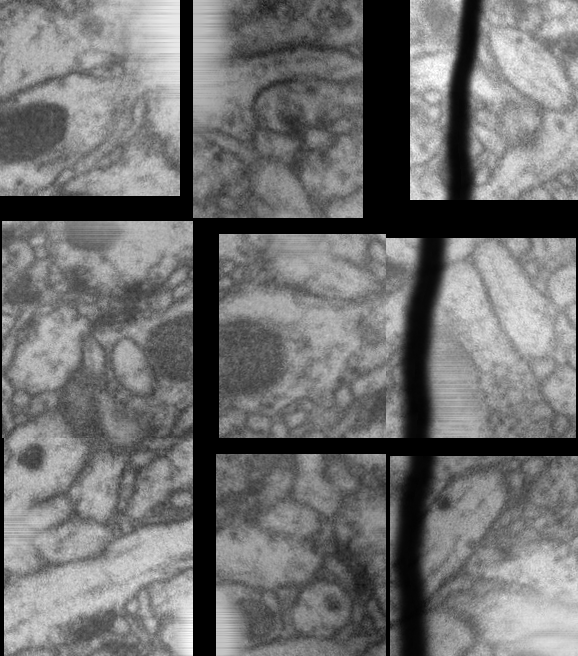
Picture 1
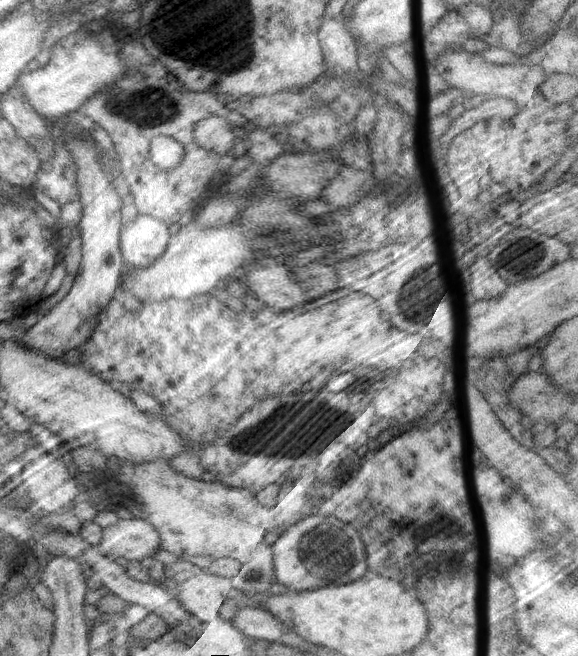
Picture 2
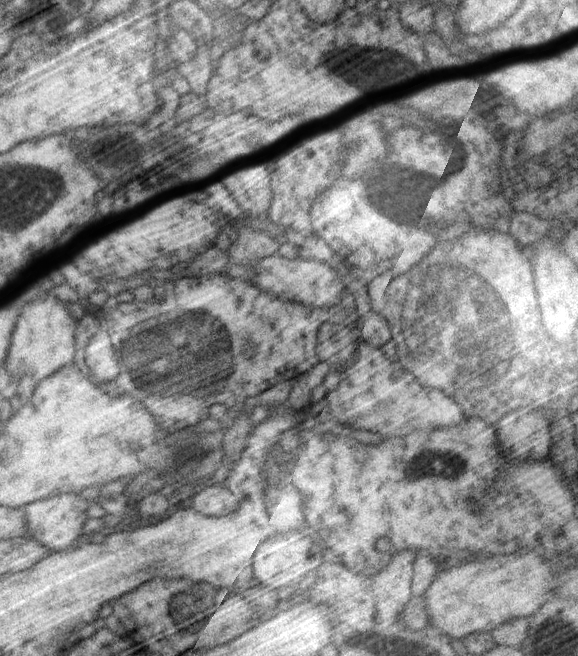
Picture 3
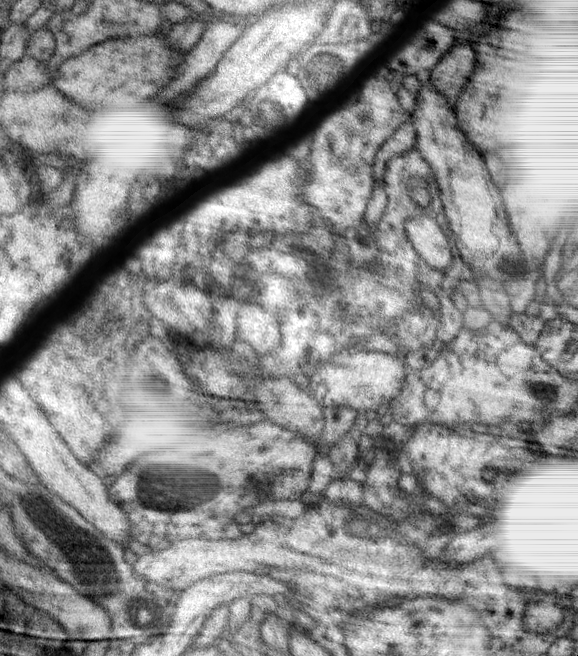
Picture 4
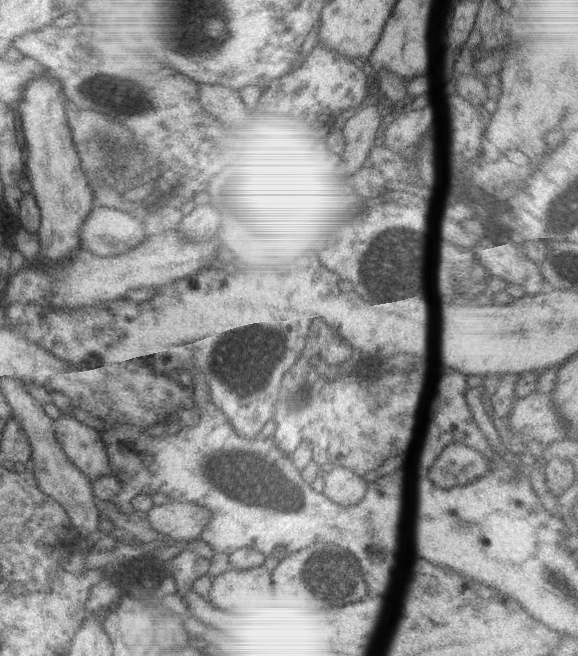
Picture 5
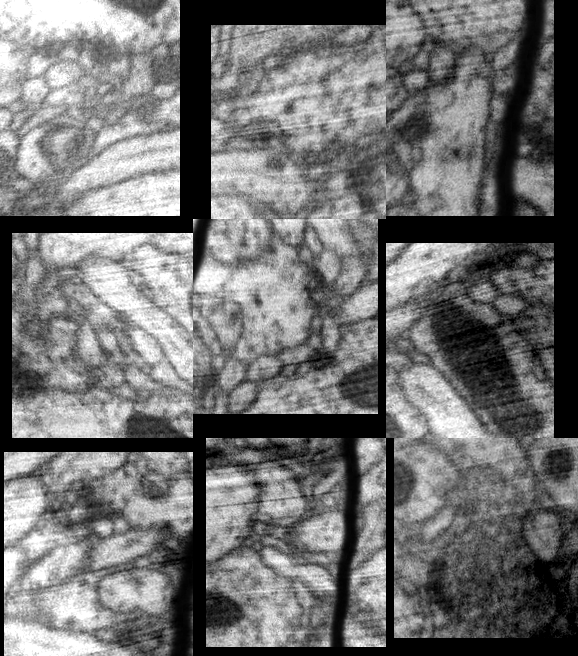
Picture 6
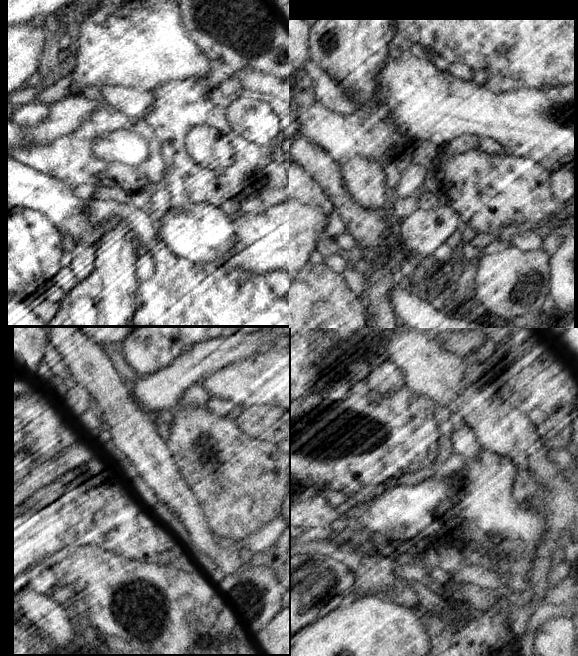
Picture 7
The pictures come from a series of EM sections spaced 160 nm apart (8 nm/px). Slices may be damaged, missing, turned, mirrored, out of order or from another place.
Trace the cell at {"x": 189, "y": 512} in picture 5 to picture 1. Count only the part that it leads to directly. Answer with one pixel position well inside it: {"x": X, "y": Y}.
{"x": 79, "y": 539}

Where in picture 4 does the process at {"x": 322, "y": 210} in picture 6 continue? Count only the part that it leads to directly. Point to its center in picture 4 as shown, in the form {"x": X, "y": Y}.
{"x": 117, "y": 12}

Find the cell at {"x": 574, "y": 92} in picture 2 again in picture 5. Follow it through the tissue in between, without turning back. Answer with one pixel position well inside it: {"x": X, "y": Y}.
{"x": 473, "y": 90}

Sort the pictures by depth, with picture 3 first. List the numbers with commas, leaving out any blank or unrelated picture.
3, 1, 4, 6, 7, 2, 5

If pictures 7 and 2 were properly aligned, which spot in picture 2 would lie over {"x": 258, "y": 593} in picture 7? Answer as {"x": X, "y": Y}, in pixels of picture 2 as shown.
{"x": 542, "y": 245}

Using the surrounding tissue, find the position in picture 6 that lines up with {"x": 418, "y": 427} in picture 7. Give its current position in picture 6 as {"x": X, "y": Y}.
{"x": 406, "y": 622}

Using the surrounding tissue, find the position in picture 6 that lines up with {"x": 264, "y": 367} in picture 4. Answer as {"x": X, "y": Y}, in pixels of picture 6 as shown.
{"x": 113, "y": 303}

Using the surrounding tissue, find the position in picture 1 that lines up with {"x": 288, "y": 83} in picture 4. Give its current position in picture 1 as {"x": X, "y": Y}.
{"x": 301, "y": 624}

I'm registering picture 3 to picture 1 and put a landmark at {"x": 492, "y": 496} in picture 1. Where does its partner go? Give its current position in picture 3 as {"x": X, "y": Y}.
{"x": 522, "y": 451}

